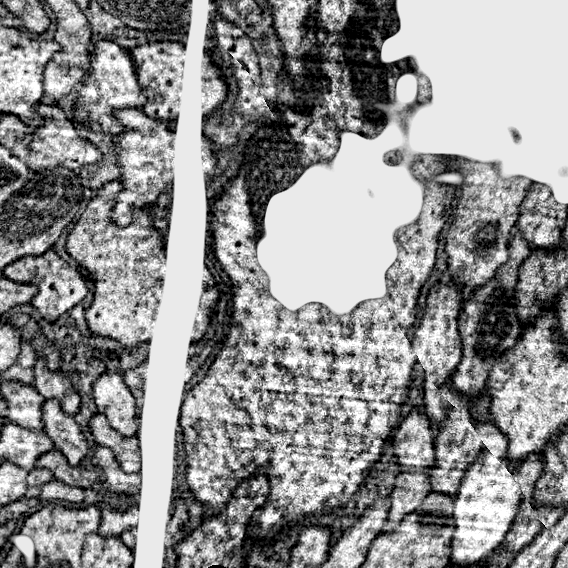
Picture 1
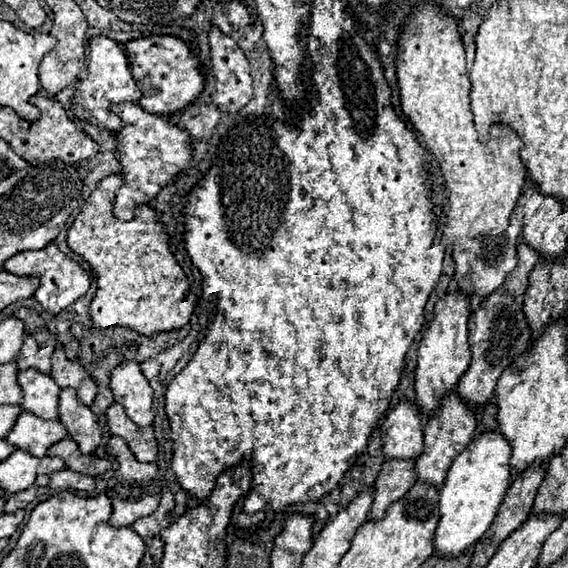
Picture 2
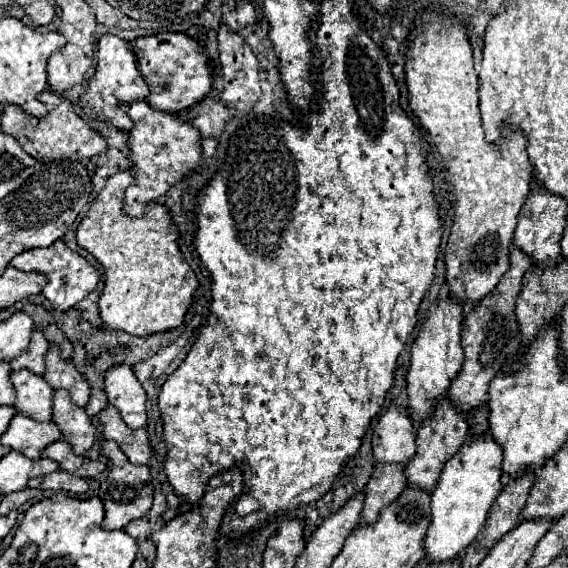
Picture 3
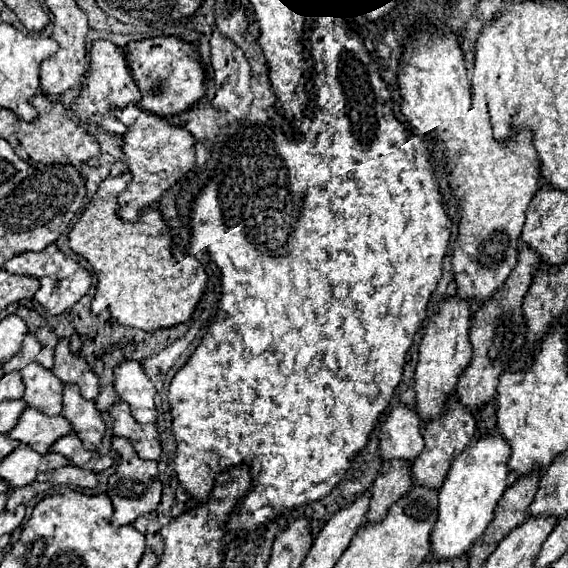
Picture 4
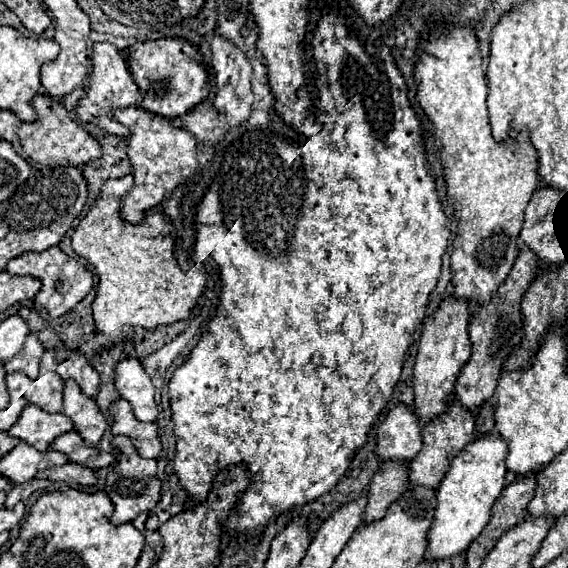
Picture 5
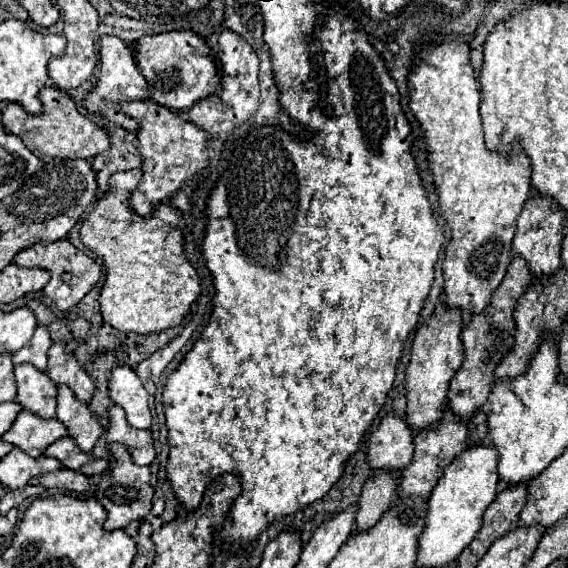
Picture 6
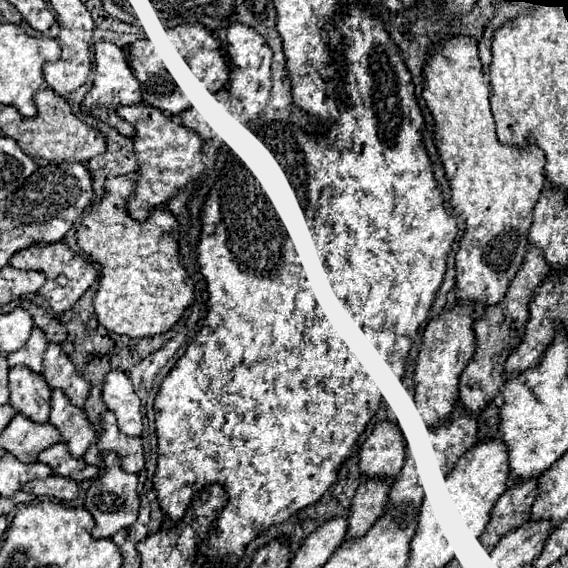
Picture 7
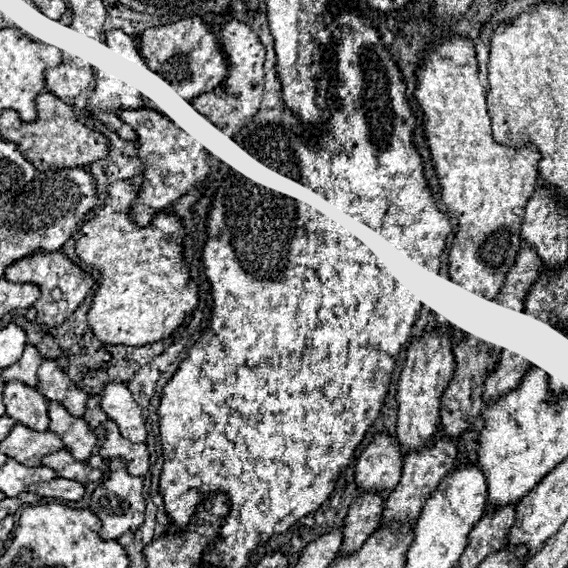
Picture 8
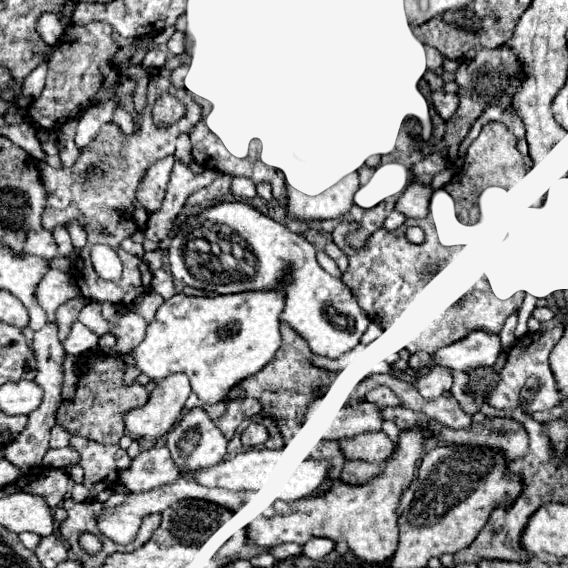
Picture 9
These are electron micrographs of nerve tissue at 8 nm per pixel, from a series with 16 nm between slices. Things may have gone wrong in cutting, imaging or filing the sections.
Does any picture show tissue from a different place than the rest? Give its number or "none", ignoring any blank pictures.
9

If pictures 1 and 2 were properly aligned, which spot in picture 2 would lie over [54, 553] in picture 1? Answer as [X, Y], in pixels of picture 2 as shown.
[63, 543]

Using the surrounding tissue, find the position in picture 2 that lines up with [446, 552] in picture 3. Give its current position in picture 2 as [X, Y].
[454, 550]

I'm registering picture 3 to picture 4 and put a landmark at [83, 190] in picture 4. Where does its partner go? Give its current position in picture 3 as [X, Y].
[91, 185]

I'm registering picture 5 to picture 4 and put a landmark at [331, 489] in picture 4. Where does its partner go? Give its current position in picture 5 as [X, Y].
[330, 487]

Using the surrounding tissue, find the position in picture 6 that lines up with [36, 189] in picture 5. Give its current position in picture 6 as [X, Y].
[43, 182]

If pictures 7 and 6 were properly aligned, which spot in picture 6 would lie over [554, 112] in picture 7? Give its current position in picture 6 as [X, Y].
[544, 118]

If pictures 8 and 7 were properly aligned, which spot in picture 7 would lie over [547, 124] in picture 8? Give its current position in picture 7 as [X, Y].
[551, 128]

